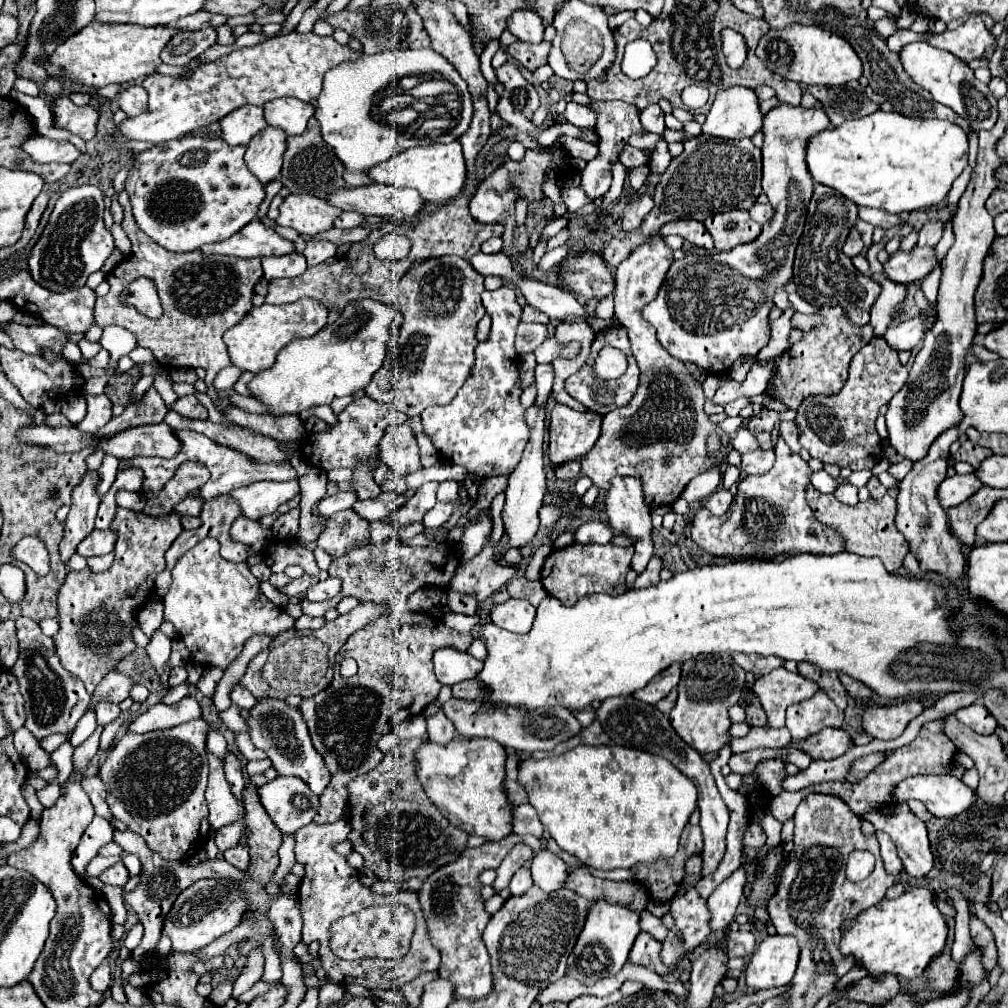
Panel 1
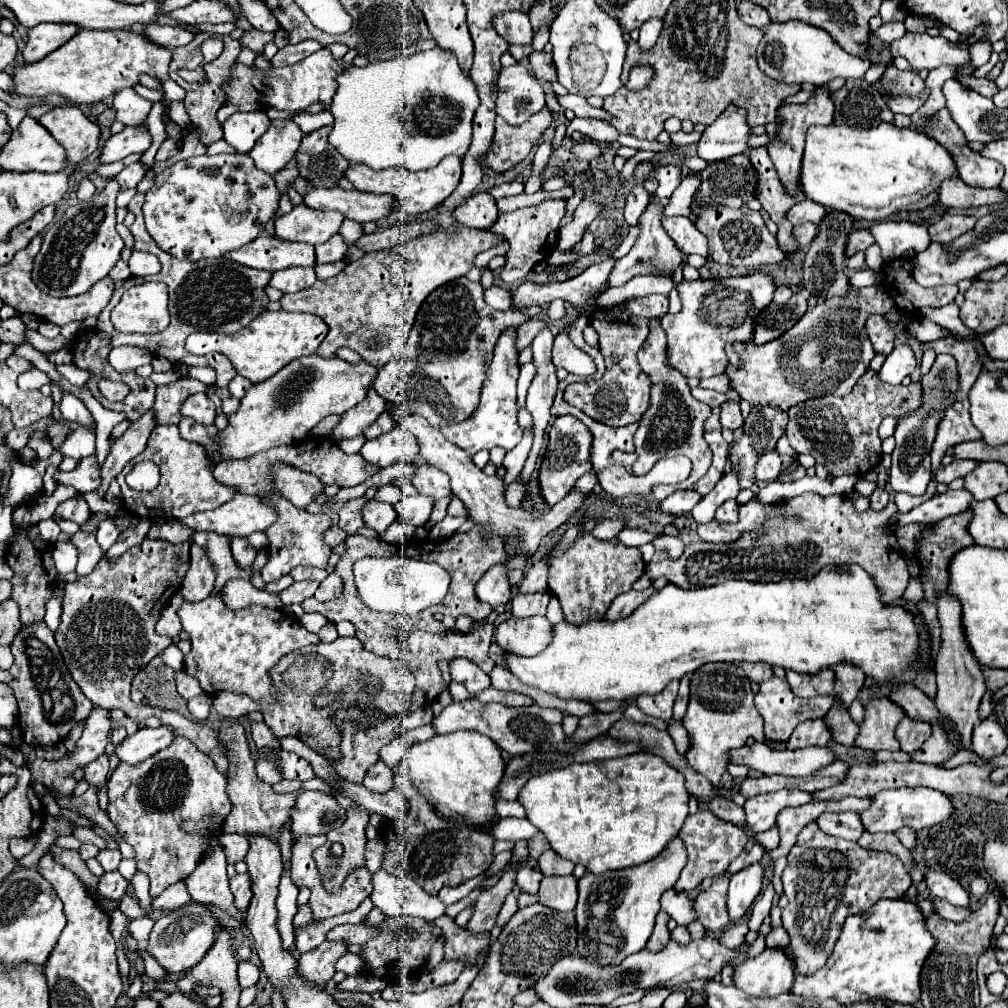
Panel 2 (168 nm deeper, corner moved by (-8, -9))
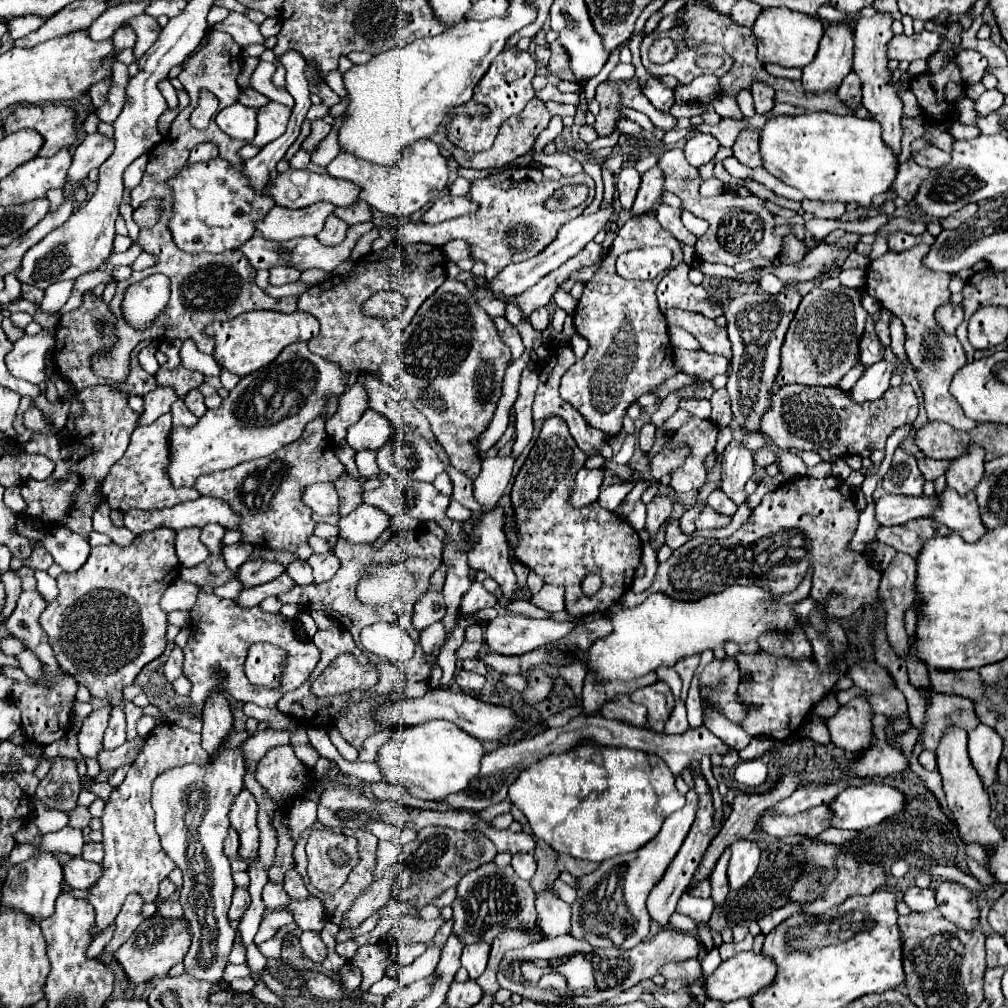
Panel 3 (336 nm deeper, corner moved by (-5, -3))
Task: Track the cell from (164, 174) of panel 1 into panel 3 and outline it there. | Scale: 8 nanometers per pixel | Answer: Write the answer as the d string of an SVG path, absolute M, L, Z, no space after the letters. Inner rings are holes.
M222 158L188 164L182 170L182 176L170 180L170 188L174 192L174 216L170 220L170 230L178 248L184 248L186 252L236 250L254 236L256 220L262 220L262 216L274 208L274 200L270 200L270 196L254 196L254 192L246 188L242 172L230 168L230 164Z

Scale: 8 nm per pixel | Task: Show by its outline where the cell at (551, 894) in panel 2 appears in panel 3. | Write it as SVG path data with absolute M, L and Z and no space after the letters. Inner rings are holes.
M546 892L546 896L536 898L538 904L538 920L540 920L540 934L546 938L554 938L560 934L570 934L570 904L558 900L554 894Z

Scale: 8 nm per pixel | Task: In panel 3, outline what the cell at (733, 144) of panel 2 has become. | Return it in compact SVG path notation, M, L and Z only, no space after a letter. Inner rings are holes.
M698 132L686 142L684 154L686 154L686 160L688 160L690 166L700 168L700 166L704 166L704 164L714 160L718 148L720 148L720 144L718 144L718 140L714 136Z

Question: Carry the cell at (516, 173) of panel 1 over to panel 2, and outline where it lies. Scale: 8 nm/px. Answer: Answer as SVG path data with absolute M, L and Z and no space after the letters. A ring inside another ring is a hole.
M479 192L473 198L469 198L469 202L465 202L463 206L459 206L455 210L455 218L457 218L457 222L461 222L465 226L487 230L499 218L497 202L495 202L495 198L491 194Z

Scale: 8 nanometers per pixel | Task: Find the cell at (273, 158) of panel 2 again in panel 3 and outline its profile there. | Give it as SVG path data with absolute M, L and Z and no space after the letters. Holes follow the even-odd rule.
M268 102L268 104L260 106L258 116L256 116L256 120L258 120L256 136L254 136L252 144L262 148L262 146L270 144L272 140L276 140L286 130L288 118L290 118L290 108L284 104Z

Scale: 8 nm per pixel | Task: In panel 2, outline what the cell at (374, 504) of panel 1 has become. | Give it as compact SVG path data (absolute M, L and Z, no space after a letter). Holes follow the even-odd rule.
M417 494L417 496L407 496L407 498L399 500L393 508L397 512L397 522L409 524L409 526L419 526L429 520L429 514L433 510L433 500Z

